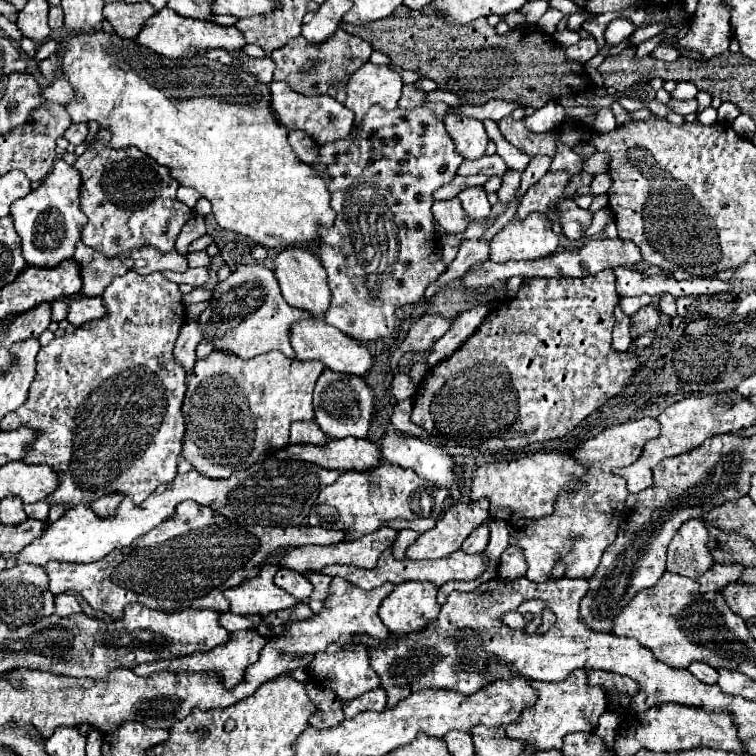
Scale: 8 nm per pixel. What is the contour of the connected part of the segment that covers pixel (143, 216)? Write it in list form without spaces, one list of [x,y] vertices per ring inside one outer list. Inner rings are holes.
[[[100,127],[96,133],[96,139],[92,145],[86,147],[86,151],[76,159],[72,165],[80,175],[82,175],[82,187],[80,187],[80,209],[88,217],[86,227],[82,229],[82,243],[88,247],[100,251],[108,259],[128,253],[134,249],[142,247],[156,247],[158,251],[166,253],[174,249],[174,243],[178,239],[178,233],[186,225],[186,221],[192,215],[192,209],[186,207],[182,201],[176,197],[176,189],[180,183],[166,175],[164,171],[158,169],[158,163],[144,155],[136,147],[122,147],[122,149],[112,149],[108,145],[110,141],[110,131],[106,127]]]

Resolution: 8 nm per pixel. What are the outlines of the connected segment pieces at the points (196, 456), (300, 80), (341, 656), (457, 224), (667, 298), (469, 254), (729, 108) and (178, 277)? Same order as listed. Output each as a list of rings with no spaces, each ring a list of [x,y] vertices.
[[[212,351],[206,359],[196,361],[192,373],[188,375],[188,389],[182,405],[186,433],[182,455],[192,467],[206,477],[228,477],[236,471],[244,471],[250,465],[274,457],[274,451],[288,447],[288,427],[294,421],[312,421],[314,405],[312,405],[312,389],[320,373],[324,371],[324,363],[320,361],[296,361],[284,357],[280,351],[272,351],[266,355],[252,357],[250,361],[238,359],[236,355],[222,355],[220,351]]]
[[[338,29],[326,43],[322,45],[310,45],[302,37],[290,39],[284,47],[276,49],[270,57],[276,63],[274,81],[288,83],[294,91],[302,95],[330,95],[336,101],[346,101],[346,85],[354,71],[360,69],[372,55],[372,45],[364,39],[350,35],[342,29]]]
[[[330,643],[324,651],[314,655],[314,659],[306,665],[306,673],[316,687],[332,689],[336,697],[342,701],[352,701],[372,689],[382,687],[378,673],[370,667],[370,649],[366,645],[354,645],[354,647],[346,645],[344,647],[338,643]]]
[[[450,199],[450,201],[436,201],[432,205],[432,215],[438,221],[438,225],[450,233],[450,235],[458,235],[464,233],[468,227],[468,213],[462,209],[462,205],[458,203],[458,199]]]
[[[662,295],[660,301],[658,301],[658,311],[662,311],[662,313],[668,315],[668,317],[674,317],[674,315],[676,315],[674,297],[672,297],[672,295]]]
[[[486,239],[482,240],[468,240],[460,241],[460,247],[458,247],[458,255],[456,259],[450,263],[450,267],[426,289],[426,295],[434,295],[440,287],[448,285],[450,281],[456,281],[460,279],[474,263],[478,261],[484,261],[490,253],[490,241]]]
[[[722,103],[718,107],[718,123],[722,123],[722,125],[730,125],[738,115],[740,115],[740,111],[732,103]]]
[[[200,267],[200,269],[186,269],[184,273],[174,273],[174,271],[164,271],[162,273],[168,281],[172,283],[188,283],[192,287],[202,287],[208,281],[208,269]]]

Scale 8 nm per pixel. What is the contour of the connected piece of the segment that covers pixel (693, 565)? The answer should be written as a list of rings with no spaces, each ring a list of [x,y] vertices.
[[[702,519],[686,521],[672,543],[668,545],[668,571],[680,573],[690,579],[698,579],[712,567],[710,551],[706,547],[708,531]]]

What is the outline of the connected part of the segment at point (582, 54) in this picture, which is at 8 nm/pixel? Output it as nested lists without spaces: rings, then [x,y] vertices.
[[[584,37],[576,45],[566,47],[566,59],[576,61],[576,63],[582,63],[582,65],[586,61],[590,61],[596,53],[598,53],[598,45],[596,45],[594,37]]]

